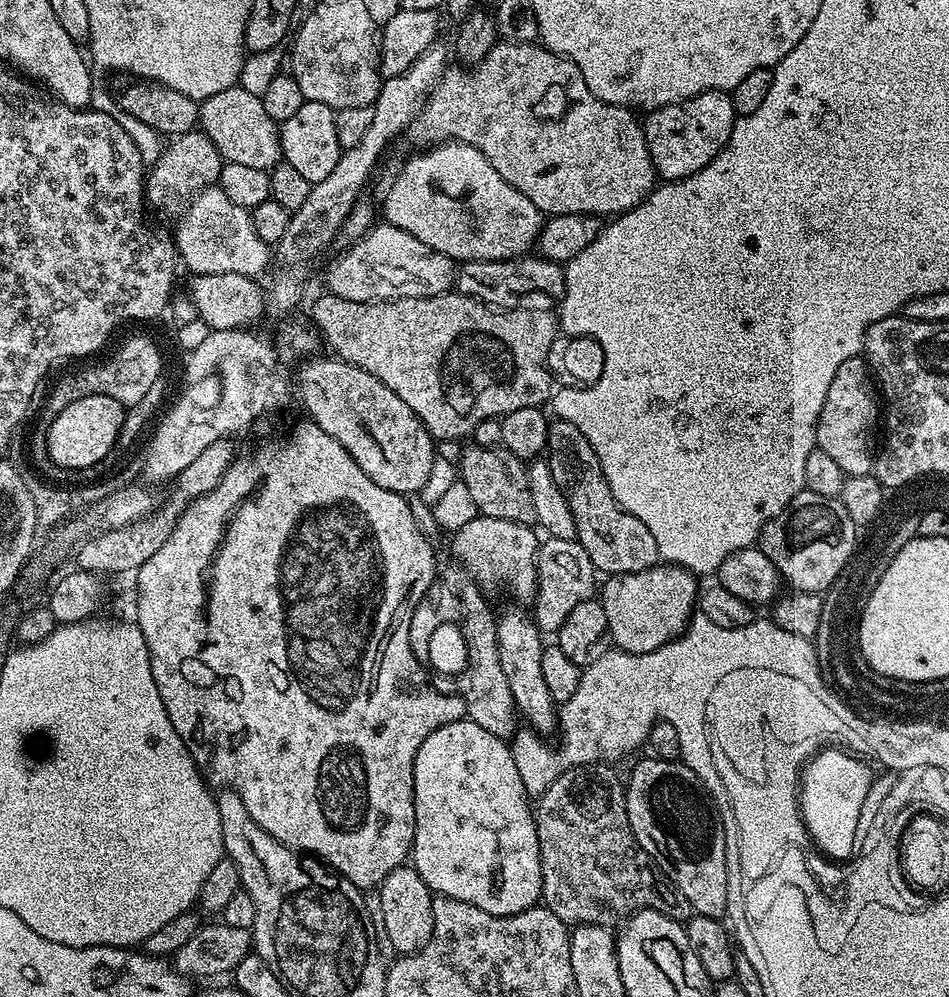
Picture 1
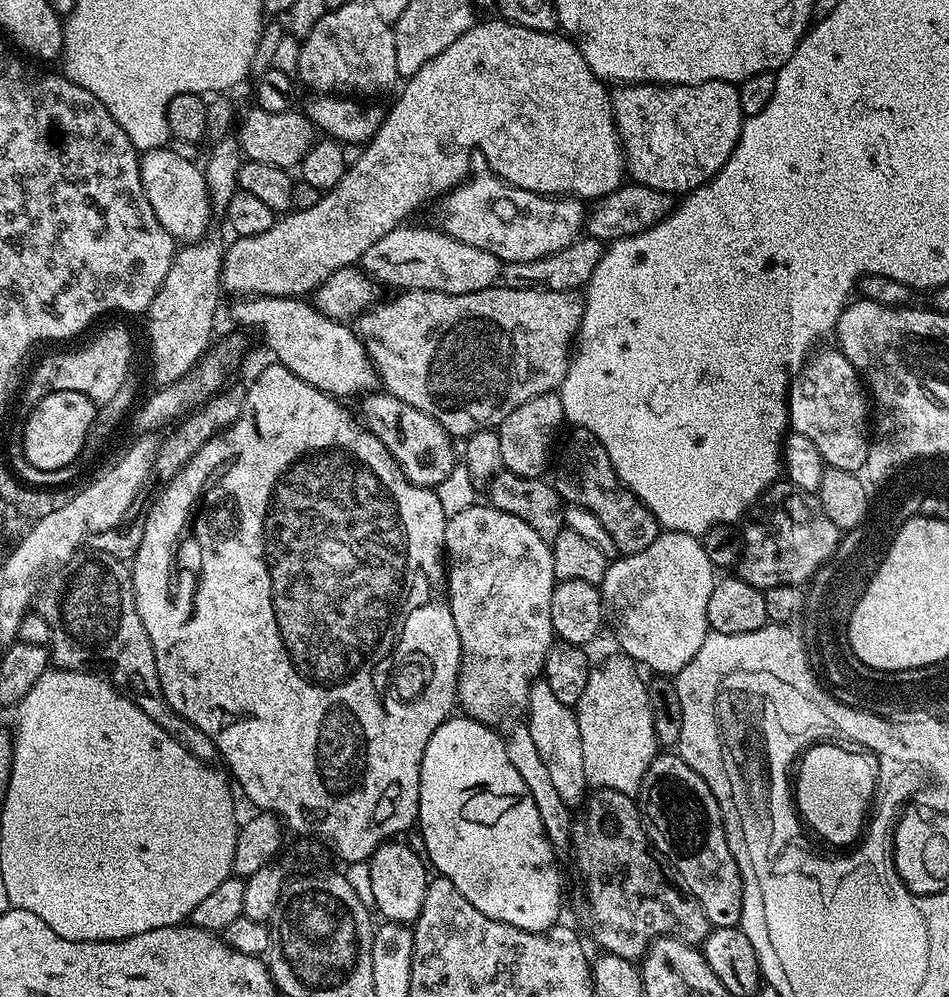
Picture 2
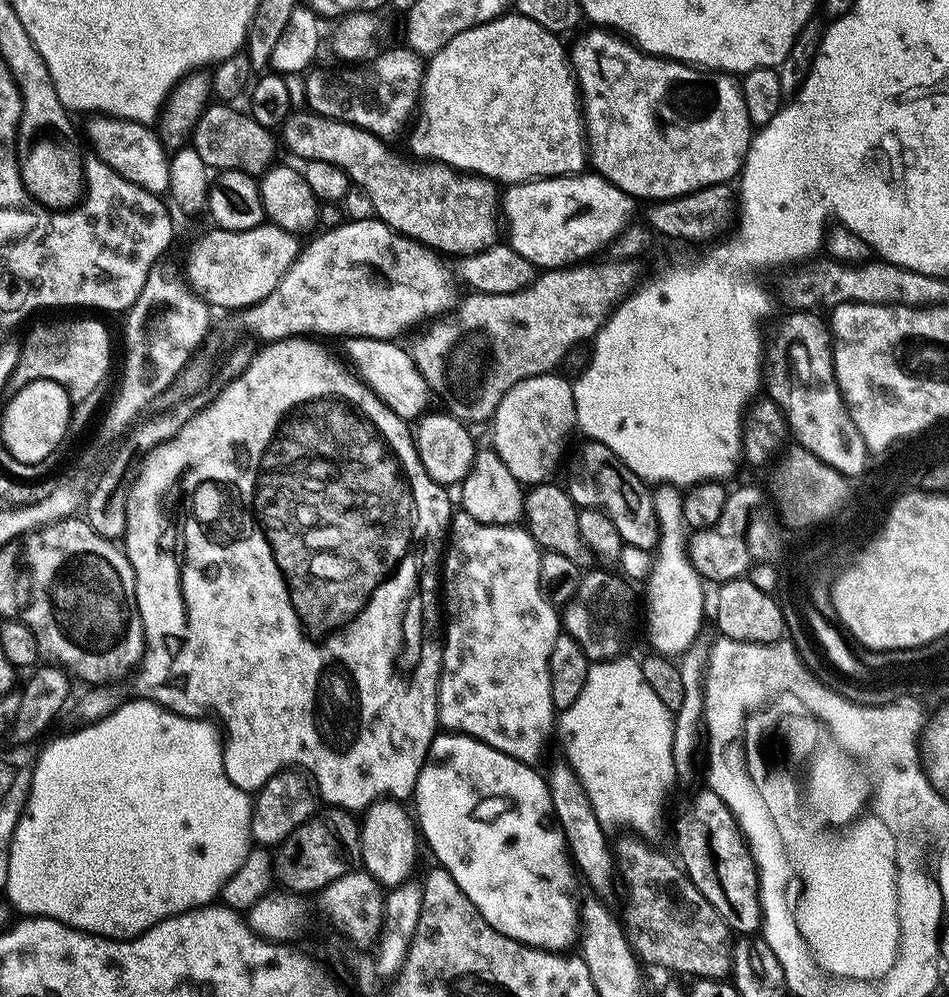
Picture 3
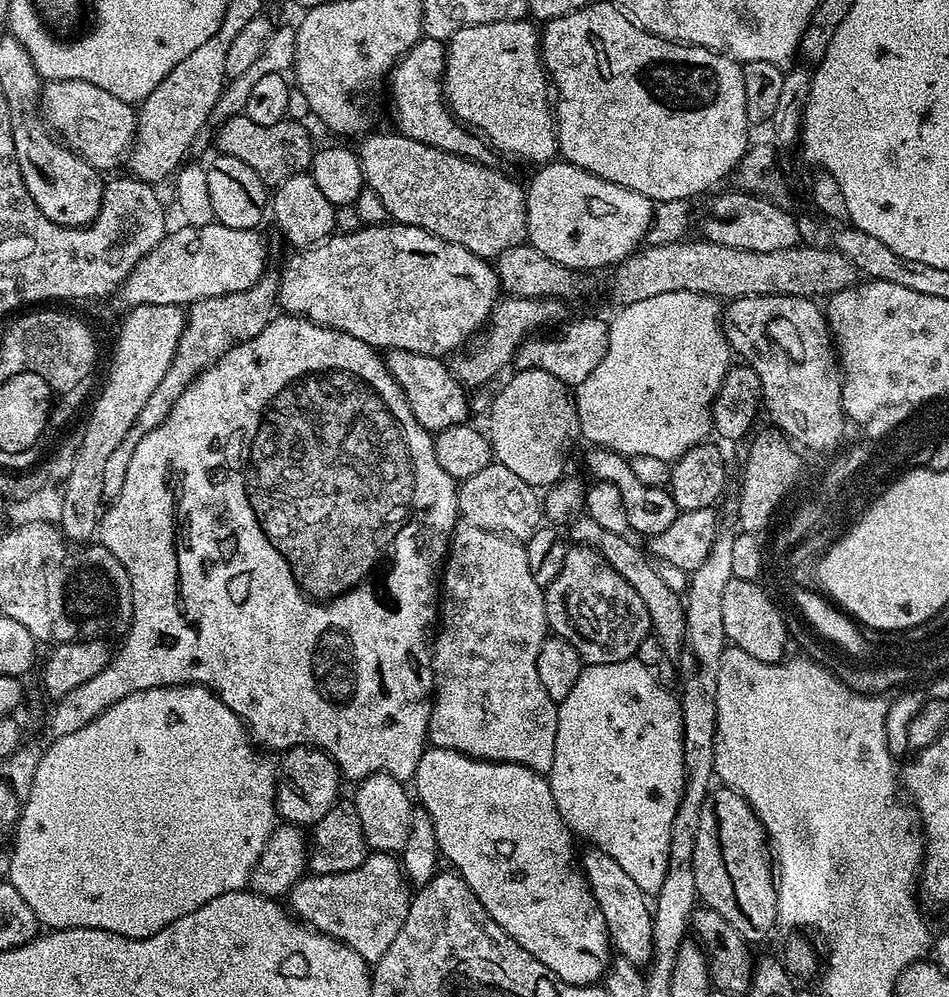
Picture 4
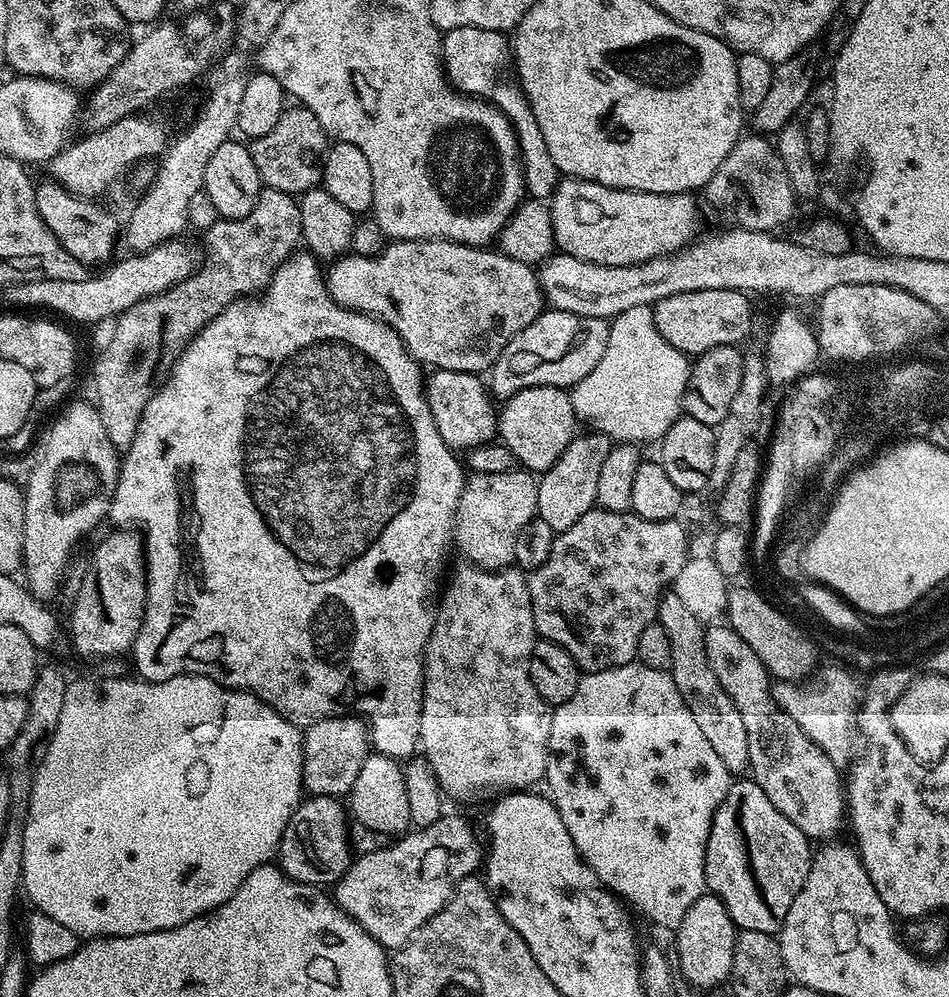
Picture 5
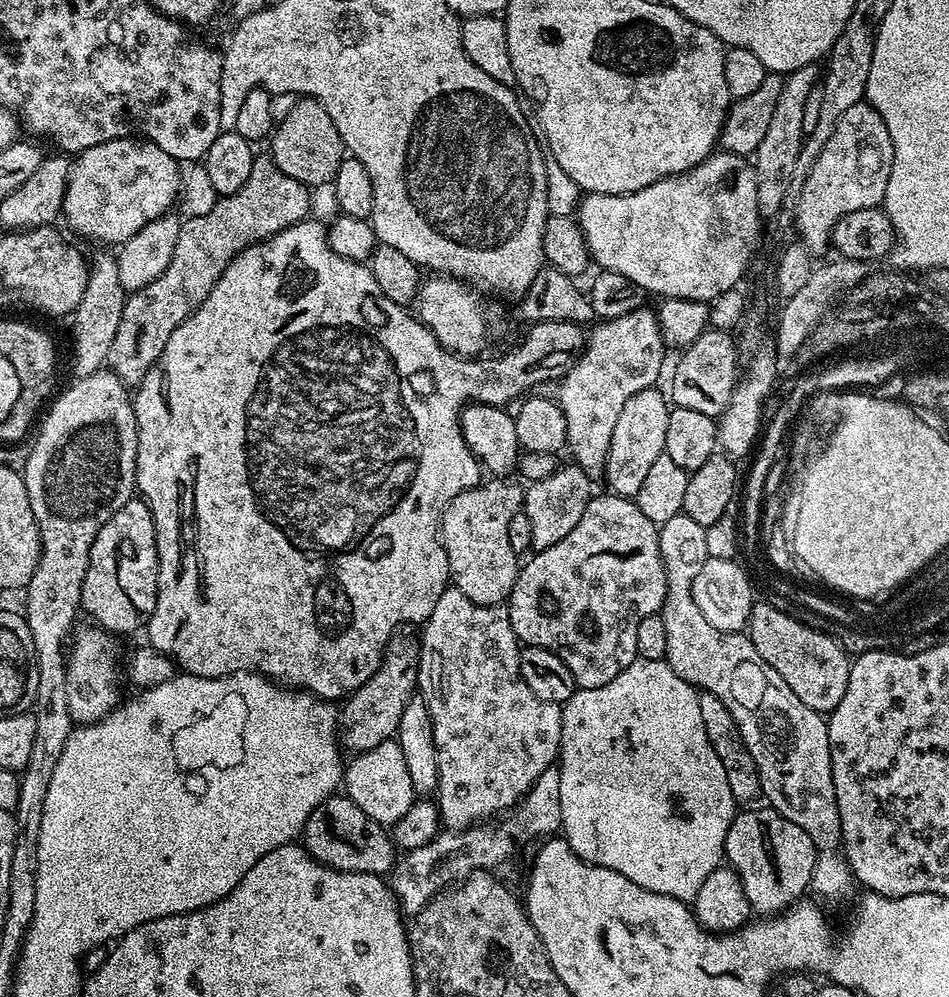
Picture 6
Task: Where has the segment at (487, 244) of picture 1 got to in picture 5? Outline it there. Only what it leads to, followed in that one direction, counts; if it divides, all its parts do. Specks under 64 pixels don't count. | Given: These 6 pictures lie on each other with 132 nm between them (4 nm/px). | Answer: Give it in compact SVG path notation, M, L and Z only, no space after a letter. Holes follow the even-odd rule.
M561 179L550 201L557 249L574 258L582 258L586 262L602 266L630 266L652 260L655 256L679 252L697 235L696 204L692 199L693 197L686 192L650 194L602 186L589 180Z

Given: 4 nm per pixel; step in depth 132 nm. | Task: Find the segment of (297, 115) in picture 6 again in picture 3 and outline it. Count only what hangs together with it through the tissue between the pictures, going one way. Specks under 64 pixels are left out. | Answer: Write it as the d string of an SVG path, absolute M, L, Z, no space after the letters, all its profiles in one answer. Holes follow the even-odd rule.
M228 102L209 103L190 133L190 147L202 158L209 170L244 172L247 176L257 178L273 167L277 159L276 144L278 148L273 129L254 122L247 111L239 112L236 106Z

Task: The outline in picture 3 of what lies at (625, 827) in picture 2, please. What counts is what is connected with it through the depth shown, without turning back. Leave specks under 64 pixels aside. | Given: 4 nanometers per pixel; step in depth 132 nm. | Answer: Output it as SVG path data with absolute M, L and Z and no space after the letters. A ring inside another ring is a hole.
M627 834L614 840L614 868L618 873L618 884L624 887L624 905L618 908L618 917L623 925L624 936L641 965L673 968L685 972L691 978L701 980L724 980L732 970L732 945L734 933L728 923L706 902L702 890L688 879L687 872L671 855L659 852L636 834Z

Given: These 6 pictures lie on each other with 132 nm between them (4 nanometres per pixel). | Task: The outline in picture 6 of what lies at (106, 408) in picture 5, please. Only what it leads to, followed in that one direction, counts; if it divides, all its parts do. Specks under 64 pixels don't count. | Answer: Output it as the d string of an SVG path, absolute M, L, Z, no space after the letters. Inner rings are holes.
M257 155L250 166L250 178L238 190L229 196L217 199L212 210L201 216L188 216L178 230L178 243L174 245L174 258L170 258L170 266L150 282L150 286L142 286L142 290L131 293L122 306L122 318L118 322L118 331L114 333L114 342L110 346L106 364L114 375L125 386L138 386L146 378L146 374L160 361L162 350L166 350L166 342L170 342L170 334L186 322L186 318L202 306L202 302L214 290L218 278L226 270L226 266L239 252L252 244L269 240L274 234L297 224L299 220L309 219L312 208L312 196L309 185L290 178L290 174L282 174L272 161L271 155Z

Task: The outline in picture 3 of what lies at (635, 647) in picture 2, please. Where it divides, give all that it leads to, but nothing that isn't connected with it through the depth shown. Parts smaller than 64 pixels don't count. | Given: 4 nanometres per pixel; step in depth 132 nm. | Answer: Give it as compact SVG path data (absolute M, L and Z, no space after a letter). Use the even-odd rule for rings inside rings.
M671 484L657 485L652 501L659 523L659 536L644 580L646 586L646 634L655 653L676 658L699 639L704 620L704 587L688 556L690 529L685 521L683 493Z

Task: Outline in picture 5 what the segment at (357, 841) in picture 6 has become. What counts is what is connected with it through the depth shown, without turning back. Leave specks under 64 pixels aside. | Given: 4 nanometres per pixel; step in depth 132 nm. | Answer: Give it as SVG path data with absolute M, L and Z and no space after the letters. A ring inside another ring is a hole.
M308 796L301 799L276 847L278 867L299 884L336 885L354 863L352 846L348 843L349 827L345 805L337 797Z

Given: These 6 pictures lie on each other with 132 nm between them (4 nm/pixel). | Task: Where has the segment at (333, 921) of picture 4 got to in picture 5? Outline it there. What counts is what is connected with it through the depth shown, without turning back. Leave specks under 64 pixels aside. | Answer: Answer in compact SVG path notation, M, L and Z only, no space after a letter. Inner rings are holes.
M441 815L440 820L430 826L409 831L393 839L389 848L388 845L382 846L373 852L357 855L352 867L334 885L336 905L386 950L401 948L427 920L434 918L434 914L448 905L452 893L467 876L476 876L481 871L482 861L486 856L481 837L479 840L468 829L468 824L462 817L448 815Z

